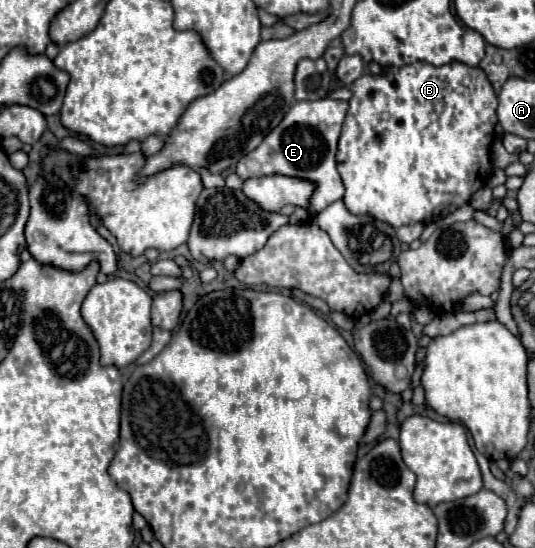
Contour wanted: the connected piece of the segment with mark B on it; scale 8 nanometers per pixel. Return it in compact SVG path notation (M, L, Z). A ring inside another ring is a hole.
M415 61L415 63L403 65L403 67L387 65L387 67L383 67L383 73L379 73L379 75L373 75L373 73L361 75L357 81L353 81L353 85L349 85L349 91L351 91L351 99L349 99L349 111L347 111L347 119L343 123L341 139L339 139L337 169L339 169L339 175L345 185L343 201L353 215L373 215L375 219L381 219L395 229L401 225L431 223L431 221L439 221L439 219L447 217L461 205L469 203L473 193L485 185L483 167L491 167L491 143L493 143L495 125L497 125L497 115L495 115L497 97L495 97L491 81L487 79L487 75L481 67L471 67L471 65L465 65L459 61L451 61L441 67L435 67L425 61Z

